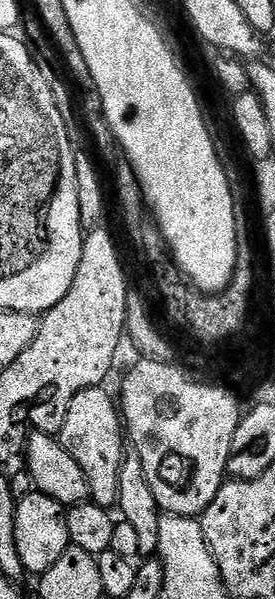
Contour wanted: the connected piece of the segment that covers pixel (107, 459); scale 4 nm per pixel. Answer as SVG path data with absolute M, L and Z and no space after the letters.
M106 387L86 388L69 402L65 413L65 426L57 433L63 449L70 454L73 462L81 466L87 479L87 490L92 503L110 509L118 503L117 478L125 455L125 426L117 400L106 392Z

